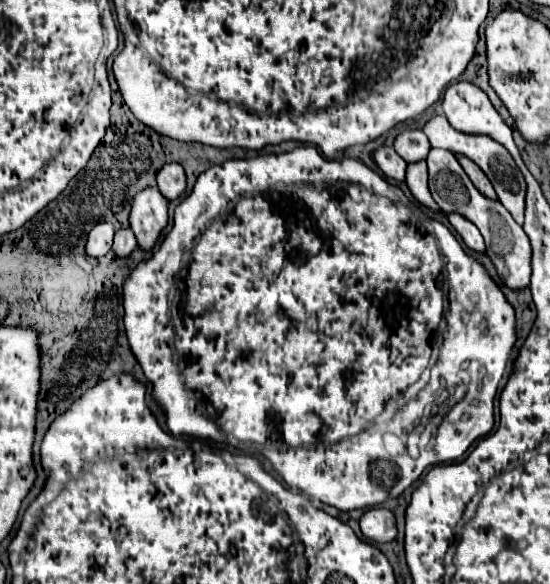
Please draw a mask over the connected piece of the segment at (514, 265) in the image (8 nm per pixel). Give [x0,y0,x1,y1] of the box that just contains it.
[427,150,531,290]

